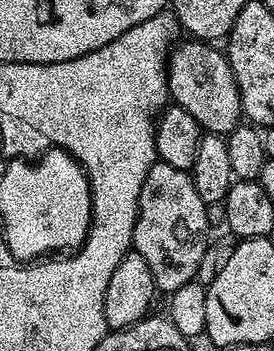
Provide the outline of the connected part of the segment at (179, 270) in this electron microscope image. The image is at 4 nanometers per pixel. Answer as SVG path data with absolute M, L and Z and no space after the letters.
M157 161L147 171L143 191L139 191L133 249L147 261L162 294L171 295L198 276L209 245L209 213L210 206L199 199L199 191L195 191L193 178L186 170Z

